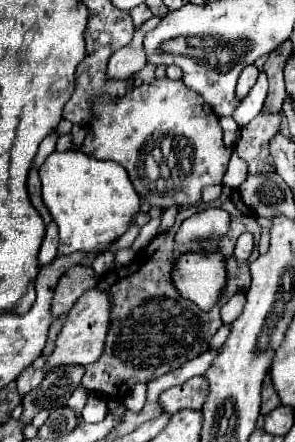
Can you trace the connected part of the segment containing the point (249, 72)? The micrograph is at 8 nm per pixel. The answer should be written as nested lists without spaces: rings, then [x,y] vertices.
[[[253,63],[253,65],[247,65],[247,67],[241,71],[239,83],[237,83],[237,97],[239,97],[239,99],[245,99],[245,97],[247,97],[247,93],[249,93],[251,87],[255,85],[257,73],[259,73],[259,69],[257,69],[255,63]]]

